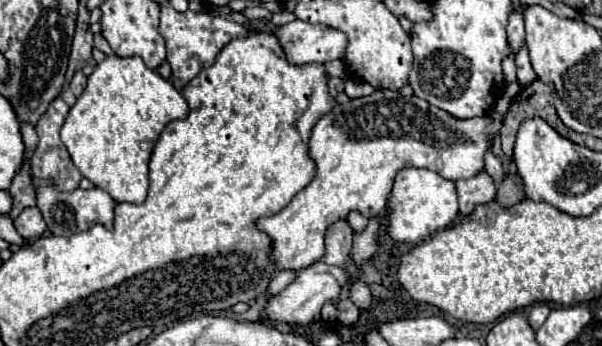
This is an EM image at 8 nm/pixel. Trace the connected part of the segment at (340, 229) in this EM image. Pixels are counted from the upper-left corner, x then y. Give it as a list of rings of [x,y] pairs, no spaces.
[[[338,219],[326,231],[326,255],[324,261],[328,265],[342,265],[350,275],[358,269],[350,263],[350,241],[352,241],[352,227],[348,219]]]

